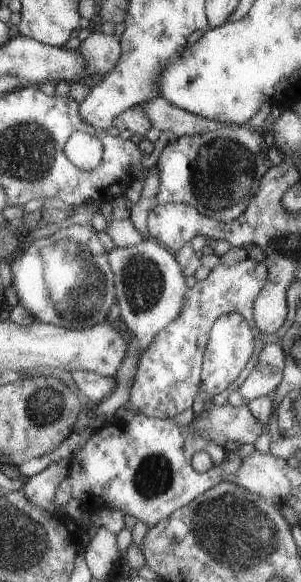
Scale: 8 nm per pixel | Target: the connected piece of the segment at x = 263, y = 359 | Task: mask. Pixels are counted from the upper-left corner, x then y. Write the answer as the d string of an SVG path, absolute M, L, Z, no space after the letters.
M279 343L263 346L252 371L236 390L243 399L243 405L253 398L265 396L278 387L283 364L284 357Z

